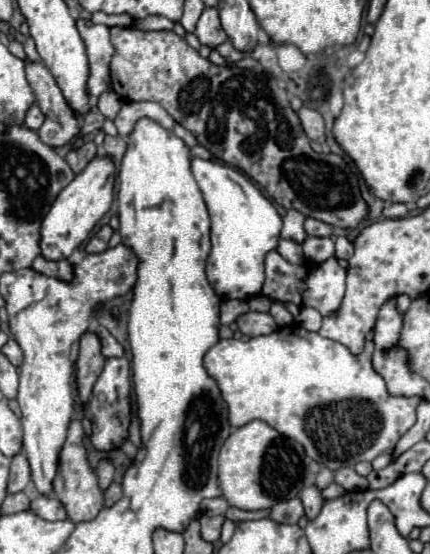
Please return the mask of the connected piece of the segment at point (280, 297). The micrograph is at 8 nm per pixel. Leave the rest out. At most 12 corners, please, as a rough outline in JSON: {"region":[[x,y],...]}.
{"region":[[266,255],[262,295],[338,313],[346,269],[336,257],[290,265]]}

